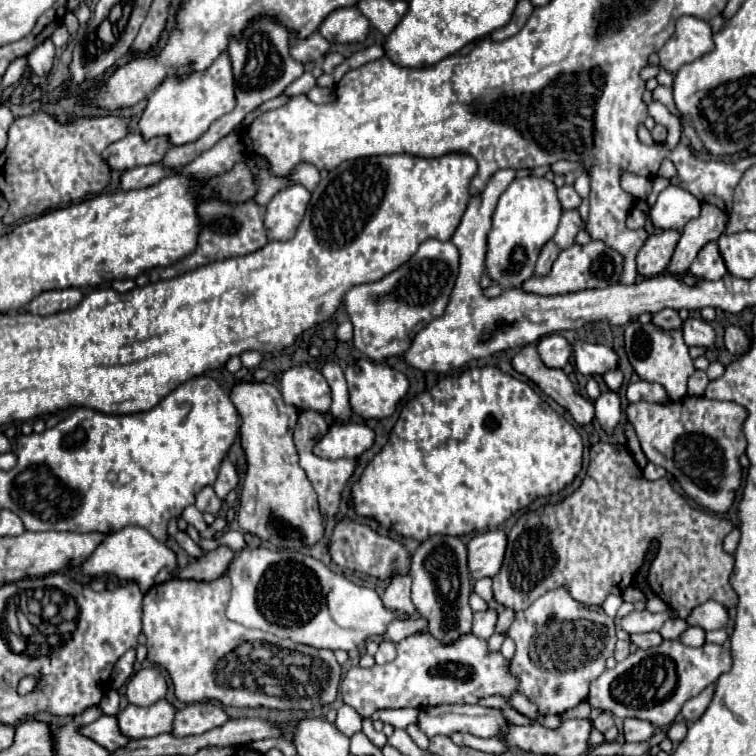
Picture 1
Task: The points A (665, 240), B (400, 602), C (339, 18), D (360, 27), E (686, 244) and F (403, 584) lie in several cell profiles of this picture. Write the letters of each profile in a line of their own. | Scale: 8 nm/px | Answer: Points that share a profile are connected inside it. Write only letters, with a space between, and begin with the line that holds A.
A
B F
C D
E

